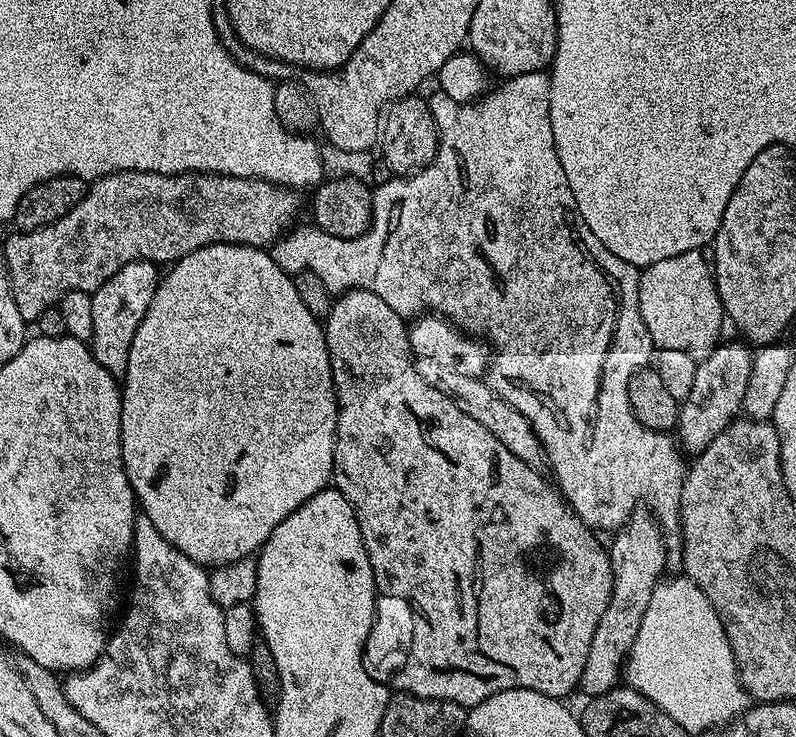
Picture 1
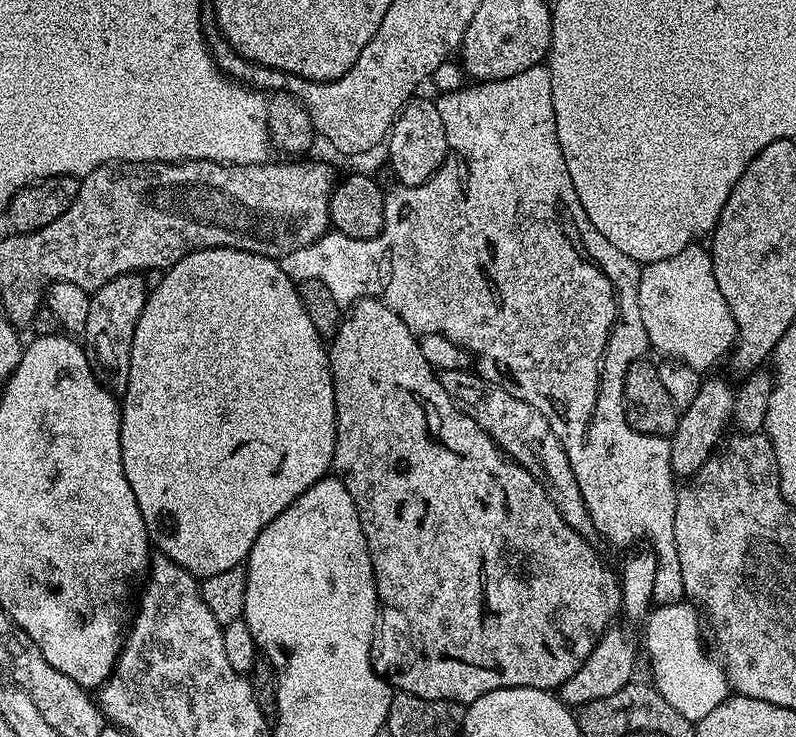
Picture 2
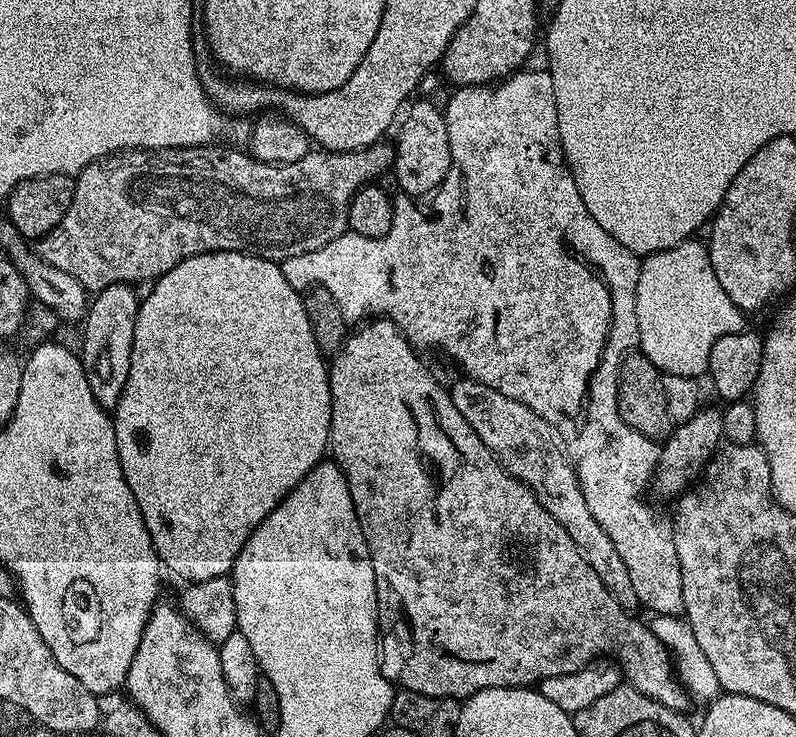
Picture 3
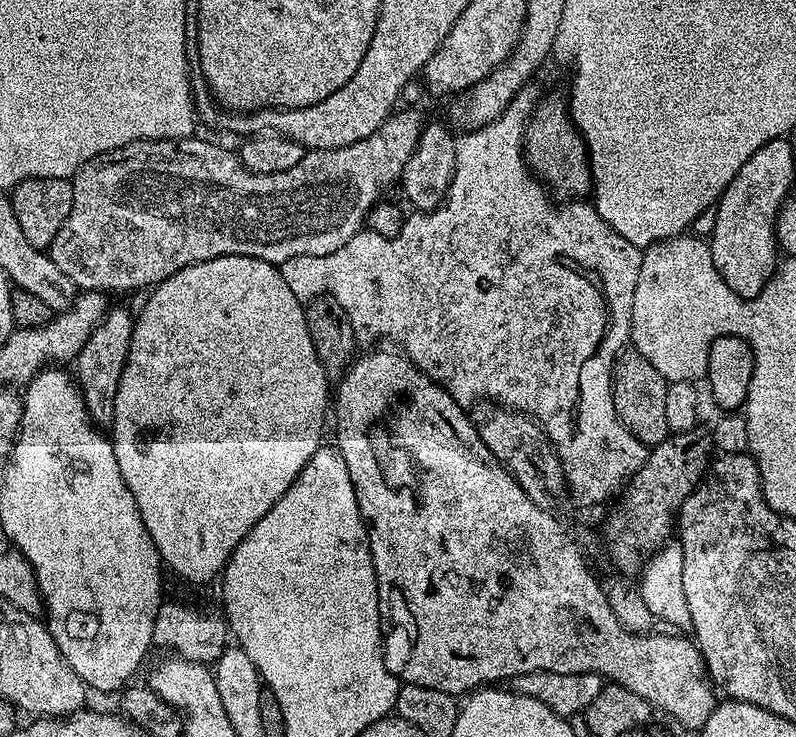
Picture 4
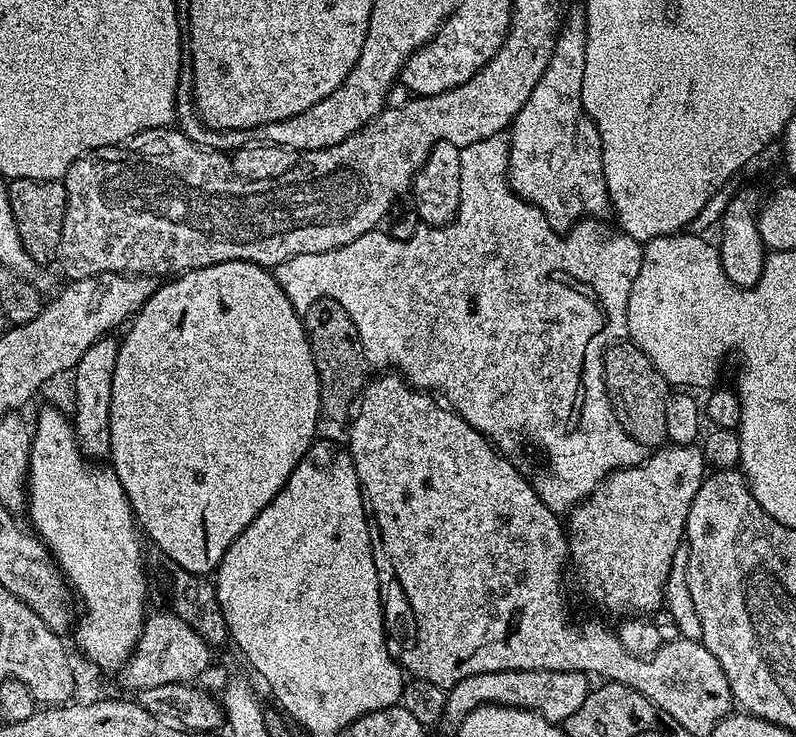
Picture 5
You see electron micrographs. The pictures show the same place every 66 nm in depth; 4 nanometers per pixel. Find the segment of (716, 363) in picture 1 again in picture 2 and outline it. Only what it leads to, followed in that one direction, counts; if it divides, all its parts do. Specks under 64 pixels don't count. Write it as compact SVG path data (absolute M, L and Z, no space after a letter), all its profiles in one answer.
M705 379L700 385L694 402L680 412L676 432L670 438L672 445L672 470L677 477L693 476L712 456L718 445L725 439L732 424L732 411L736 397L733 385L724 380Z

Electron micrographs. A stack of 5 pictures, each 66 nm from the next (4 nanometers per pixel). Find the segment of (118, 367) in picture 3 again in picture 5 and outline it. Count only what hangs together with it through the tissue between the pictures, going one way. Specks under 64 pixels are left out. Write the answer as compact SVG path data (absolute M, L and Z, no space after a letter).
M115 335L101 336L90 346L72 371L74 378L74 414L71 413L72 428L80 451L93 462L104 462L112 455L110 450L110 389L114 386L114 362L118 362L120 345Z

